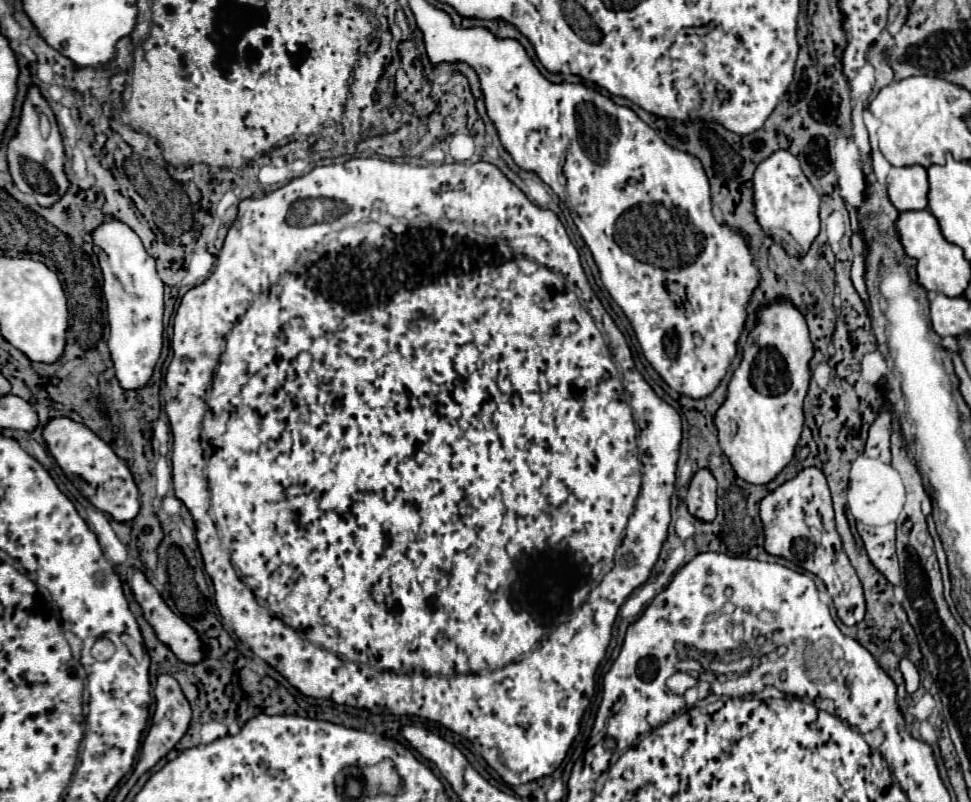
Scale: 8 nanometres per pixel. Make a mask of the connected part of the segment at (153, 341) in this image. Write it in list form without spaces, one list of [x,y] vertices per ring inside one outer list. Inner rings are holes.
[[[116,219],[104,221],[94,233],[94,253],[104,275],[104,299],[108,305],[110,323],[110,355],[116,369],[116,379],[122,389],[144,389],[152,377],[154,365],[162,353],[162,313],[164,313],[164,283],[156,273],[154,259],[146,253],[140,237]]]

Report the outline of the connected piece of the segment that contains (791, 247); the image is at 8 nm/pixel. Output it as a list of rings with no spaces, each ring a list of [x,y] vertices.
[[[776,151],[754,171],[754,217],[764,235],[774,239],[788,255],[804,257],[820,233],[820,197],[804,175],[800,161],[788,151]]]

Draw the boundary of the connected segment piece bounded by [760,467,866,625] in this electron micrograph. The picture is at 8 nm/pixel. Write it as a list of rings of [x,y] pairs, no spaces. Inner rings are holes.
[[[802,469],[794,479],[780,485],[776,491],[766,495],[760,503],[760,519],[764,525],[764,549],[770,555],[784,557],[786,561],[818,575],[828,593],[834,599],[836,613],[844,625],[856,625],[864,619],[866,603],[862,595],[862,583],[850,565],[840,535],[834,523],[834,509],[826,477],[820,469]]]

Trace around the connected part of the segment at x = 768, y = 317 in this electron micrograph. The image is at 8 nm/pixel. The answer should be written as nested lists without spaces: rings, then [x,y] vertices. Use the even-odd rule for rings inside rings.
[[[776,301],[768,309],[760,309],[760,321],[748,335],[744,345],[744,359],[734,371],[728,385],[728,397],[716,413],[716,427],[720,447],[730,459],[736,475],[752,485],[768,485],[778,473],[794,459],[796,445],[804,427],[804,399],[812,379],[810,361],[814,357],[814,345],[808,335],[806,319],[788,301]]]

